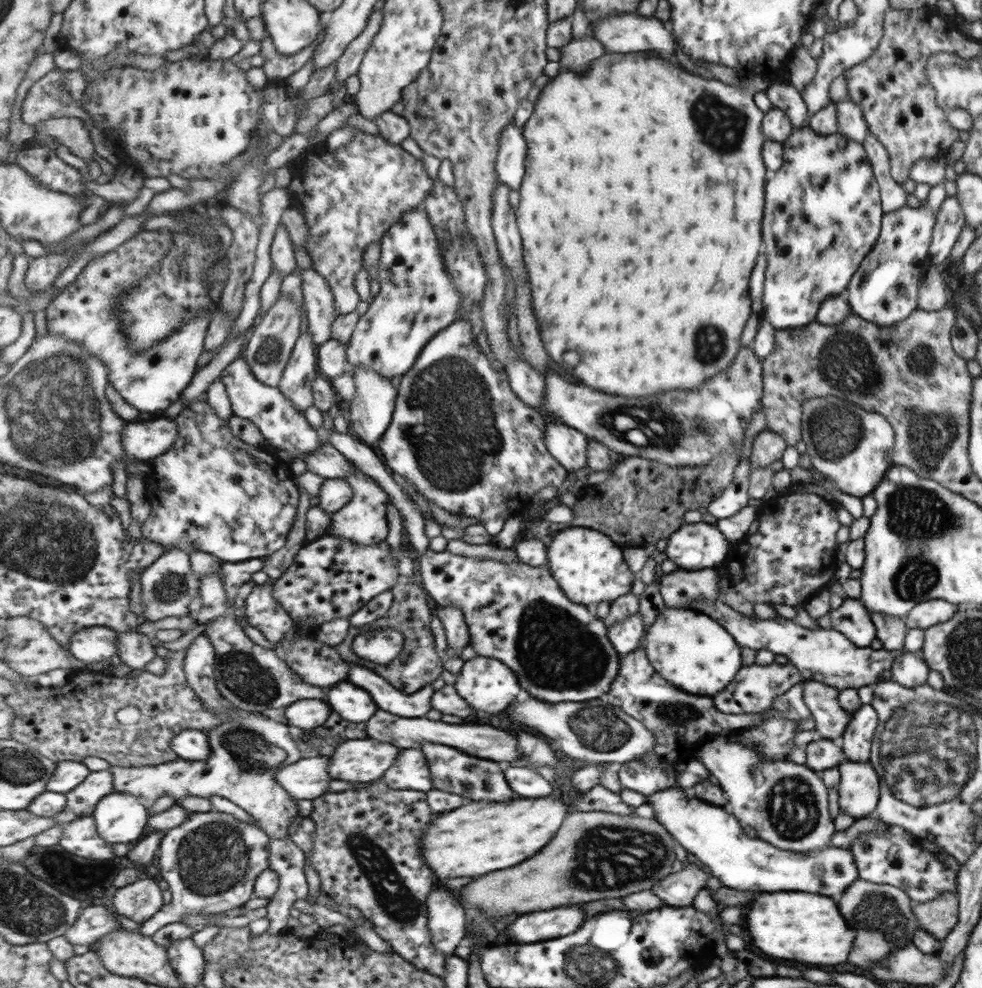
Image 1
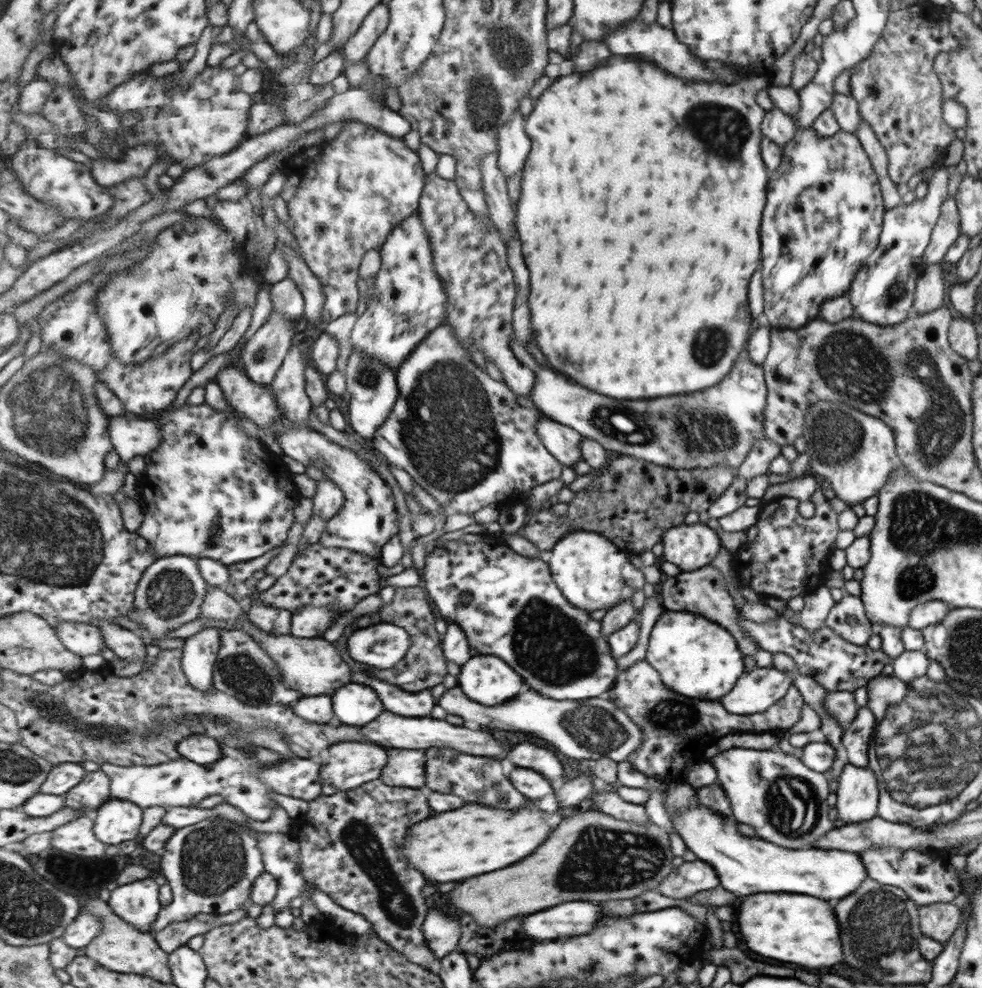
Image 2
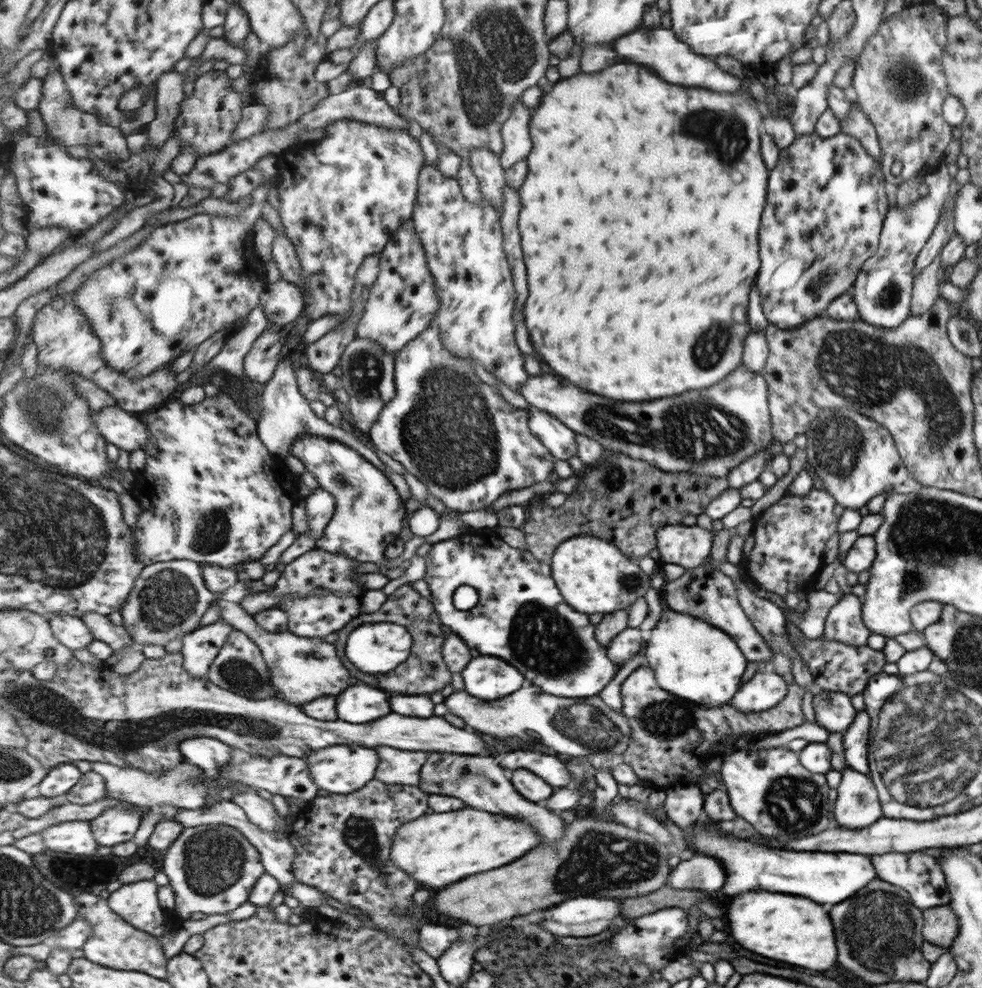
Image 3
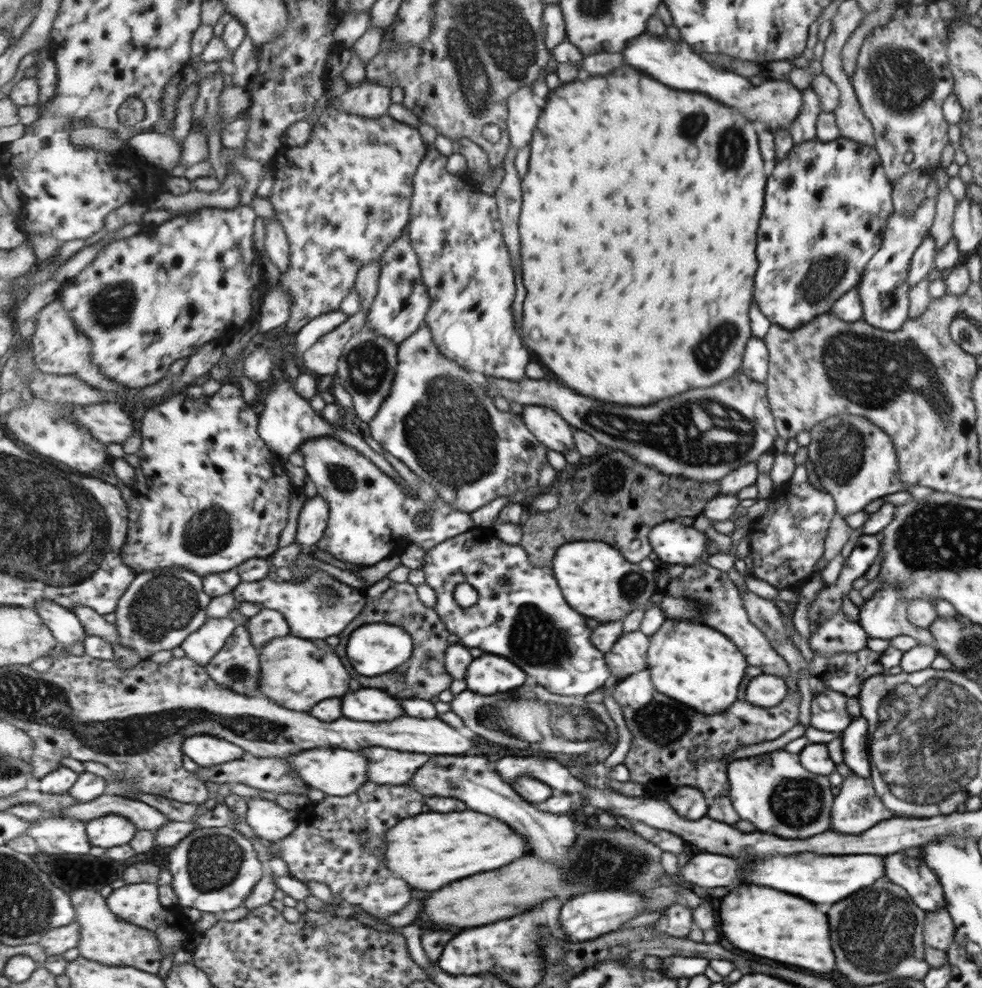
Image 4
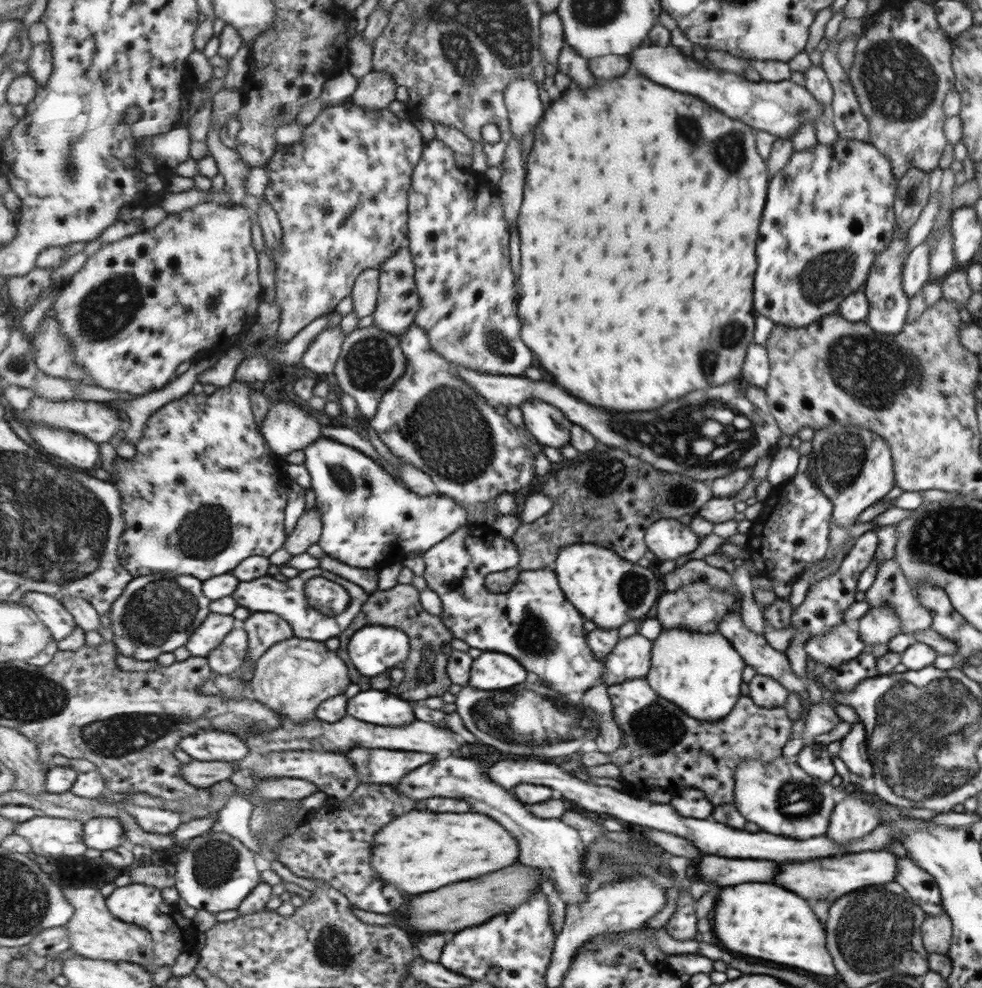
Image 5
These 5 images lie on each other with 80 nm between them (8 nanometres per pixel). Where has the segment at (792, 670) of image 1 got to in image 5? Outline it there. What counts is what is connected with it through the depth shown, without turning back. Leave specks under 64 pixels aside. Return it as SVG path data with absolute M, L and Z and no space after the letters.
M760 674L754 675L748 682L748 691L747 696L761 708L782 706L788 694L777 680Z

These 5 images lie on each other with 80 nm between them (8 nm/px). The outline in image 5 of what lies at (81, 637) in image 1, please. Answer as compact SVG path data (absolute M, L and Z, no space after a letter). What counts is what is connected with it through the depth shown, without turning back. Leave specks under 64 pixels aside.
M29 591L24 594L22 602L37 613L50 628L53 638L58 641L69 636L75 630L75 626L78 626L75 617L62 601L50 594Z

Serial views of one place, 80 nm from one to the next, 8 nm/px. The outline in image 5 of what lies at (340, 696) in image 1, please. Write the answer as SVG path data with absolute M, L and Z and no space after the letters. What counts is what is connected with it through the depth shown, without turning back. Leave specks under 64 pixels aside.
M381 690L361 692L349 700L349 714L379 726L407 726L415 720L413 706Z

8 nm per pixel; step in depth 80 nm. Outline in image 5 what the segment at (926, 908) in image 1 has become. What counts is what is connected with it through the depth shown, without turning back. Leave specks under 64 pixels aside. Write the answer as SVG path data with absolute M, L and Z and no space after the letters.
M944 912L937 916L926 916L921 924L921 937L924 949L937 954L946 954L950 939L953 938L953 925Z

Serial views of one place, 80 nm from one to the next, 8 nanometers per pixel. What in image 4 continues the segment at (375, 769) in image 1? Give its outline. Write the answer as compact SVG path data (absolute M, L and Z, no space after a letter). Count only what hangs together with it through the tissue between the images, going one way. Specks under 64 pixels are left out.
M317 748L301 752L286 760L289 761L290 767L298 772L299 777L303 777L307 785L322 791L325 795L345 797L354 794L369 781L367 758L361 752L351 752L351 750L341 750L341 748Z

